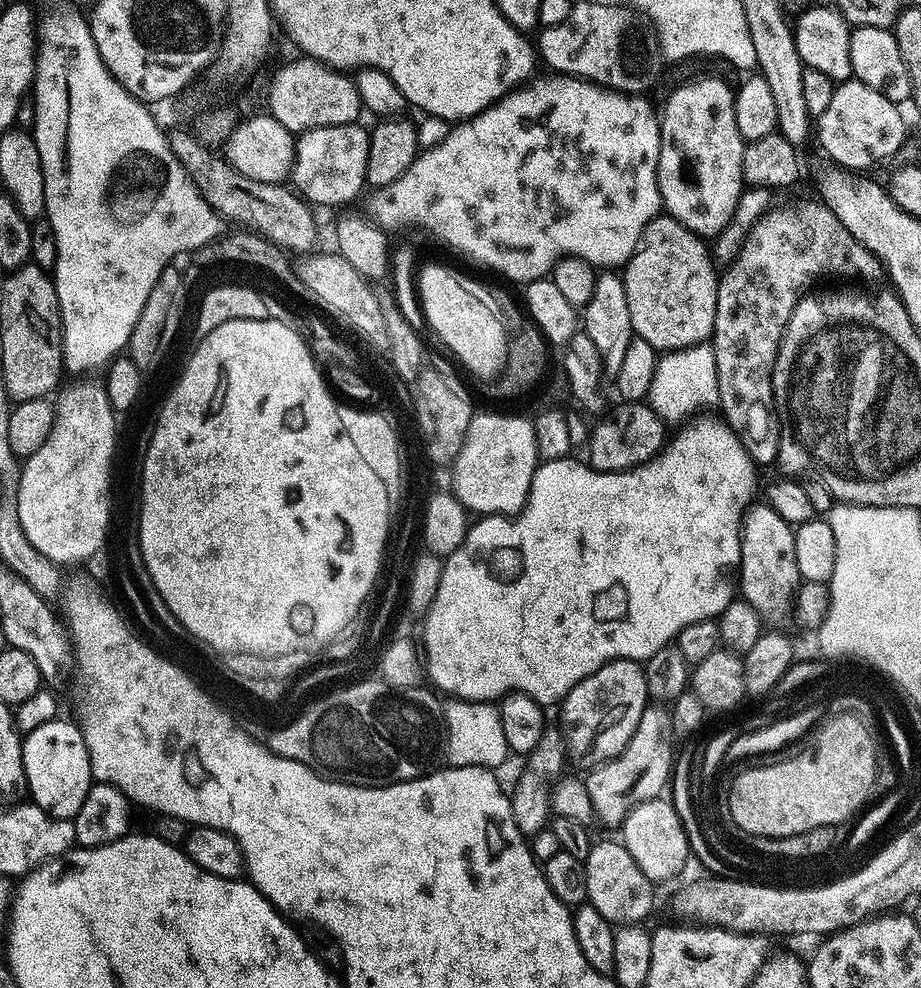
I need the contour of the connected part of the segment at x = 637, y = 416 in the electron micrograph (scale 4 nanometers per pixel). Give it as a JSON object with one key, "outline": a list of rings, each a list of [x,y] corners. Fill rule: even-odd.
{"outline":[[[620,402],[617,405],[616,409],[612,408],[607,415],[595,421],[596,429],[588,440],[586,460],[597,472],[626,472],[629,468],[637,468],[639,464],[659,456],[666,443],[665,421],[651,406],[644,402]]]}

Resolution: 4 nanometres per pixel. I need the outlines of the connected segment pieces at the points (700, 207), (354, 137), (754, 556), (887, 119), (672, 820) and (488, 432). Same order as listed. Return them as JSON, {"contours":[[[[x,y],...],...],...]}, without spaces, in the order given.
{"contours":[[[[696,80],[693,84],[674,89],[664,104],[664,112],[662,108],[658,116],[660,149],[656,177],[660,187],[660,203],[667,215],[673,216],[679,224],[701,238],[709,238],[715,232],[722,231],[740,200],[740,166],[746,141],[740,137],[738,122],[734,118],[735,105],[733,85],[728,85],[724,80]]],[[[354,123],[311,128],[295,137],[290,184],[309,205],[348,204],[366,188],[364,175],[370,132],[367,127],[360,127],[359,123]]],[[[753,502],[745,508],[739,531],[738,588],[744,591],[743,599],[750,601],[761,614],[778,607],[787,596],[789,599],[801,583],[794,562],[793,535],[793,525],[784,521],[767,502]]],[[[849,78],[837,83],[834,94],[826,106],[826,110],[815,121],[814,136],[820,139],[820,144],[824,147],[824,152],[833,160],[840,164],[841,169],[855,170],[854,168],[864,168],[867,164],[872,164],[875,160],[880,160],[883,156],[892,156],[904,144],[904,116],[901,109],[892,104],[880,92],[879,88],[866,86],[860,80]]],[[[667,799],[643,800],[641,804],[635,804],[623,820],[622,830],[624,849],[630,858],[634,858],[634,862],[638,862],[638,870],[642,870],[642,874],[646,874],[646,878],[653,882],[670,879],[683,866],[684,859],[690,856],[683,822]]],[[[477,411],[466,430],[462,450],[451,465],[450,488],[469,513],[499,514],[511,518],[524,508],[537,467],[531,419]]]]}

